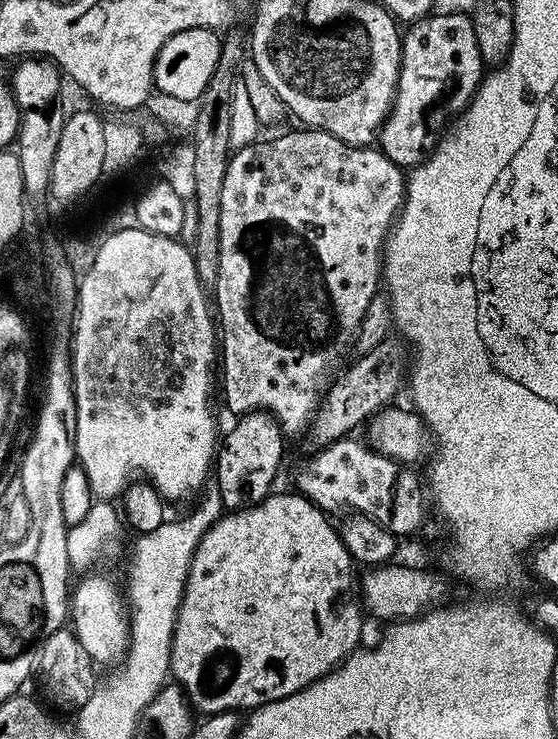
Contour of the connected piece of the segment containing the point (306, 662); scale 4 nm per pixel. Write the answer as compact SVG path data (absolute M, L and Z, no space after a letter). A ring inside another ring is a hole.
M295 491L278 492L269 494L262 502L253 504L250 508L237 508L221 515L220 519L215 520L206 530L206 534L200 539L192 555L192 565L184 583L184 597L176 615L176 629L172 635L170 676L184 689L188 703L193 709L204 716L214 716L219 712L251 710L262 704L286 698L295 692L302 692L306 686L310 686L318 678L322 678L333 668L343 664L361 647L360 635L364 632L366 616L362 611L361 601L354 591L354 580L352 584L352 568L354 569L352 555L346 550L346 546L342 546L339 531L328 521L331 519L311 500Z

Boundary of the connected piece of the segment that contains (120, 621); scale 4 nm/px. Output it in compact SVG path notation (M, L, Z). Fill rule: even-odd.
M94 574L86 577L73 589L70 618L73 631L84 650L97 665L113 665L122 660L127 653L130 635L130 616L126 602L115 584L108 578Z

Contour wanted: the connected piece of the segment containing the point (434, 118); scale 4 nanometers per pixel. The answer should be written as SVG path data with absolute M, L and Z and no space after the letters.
M467 11L438 12L423 16L421 20L411 21L403 29L396 97L392 100L392 109L388 111L378 133L380 151L386 154L386 158L390 158L390 162L405 170L411 170L428 159L453 119L468 107L468 103L476 95L476 87L486 75L486 65L482 54L478 54L478 42L474 39L471 15Z

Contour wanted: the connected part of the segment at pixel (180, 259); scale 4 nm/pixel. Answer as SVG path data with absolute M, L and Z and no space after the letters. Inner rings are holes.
M139 226L105 235L93 266L78 284L78 311L74 316L76 333L70 339L72 389L76 403L76 460L86 474L93 497L104 502L115 501L115 496L117 499L125 488L141 478L150 482L165 501L195 497L205 487L204 479L207 476L209 479L214 468L218 432L216 436L216 416L212 413L212 363L218 360L218 324L210 307L209 293L199 282L193 253L187 247L184 249L180 242L170 236L150 234Z

